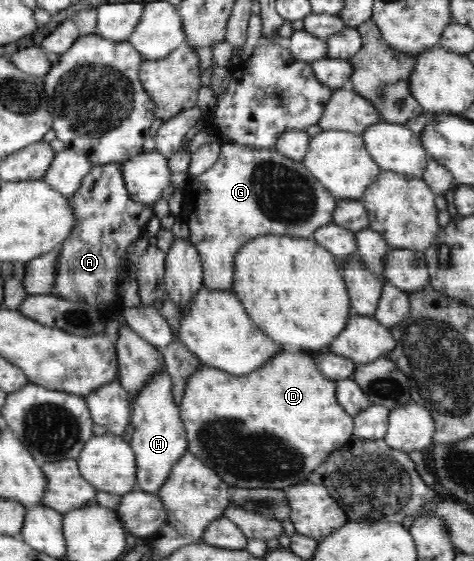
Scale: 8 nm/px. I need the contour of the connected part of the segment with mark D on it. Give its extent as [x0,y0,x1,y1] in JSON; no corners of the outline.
[180,352,354,490]

